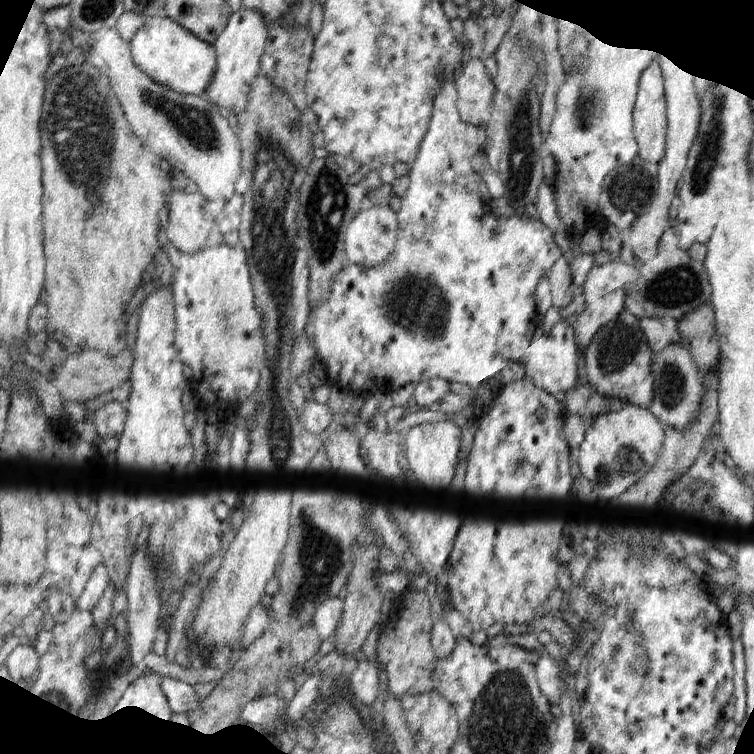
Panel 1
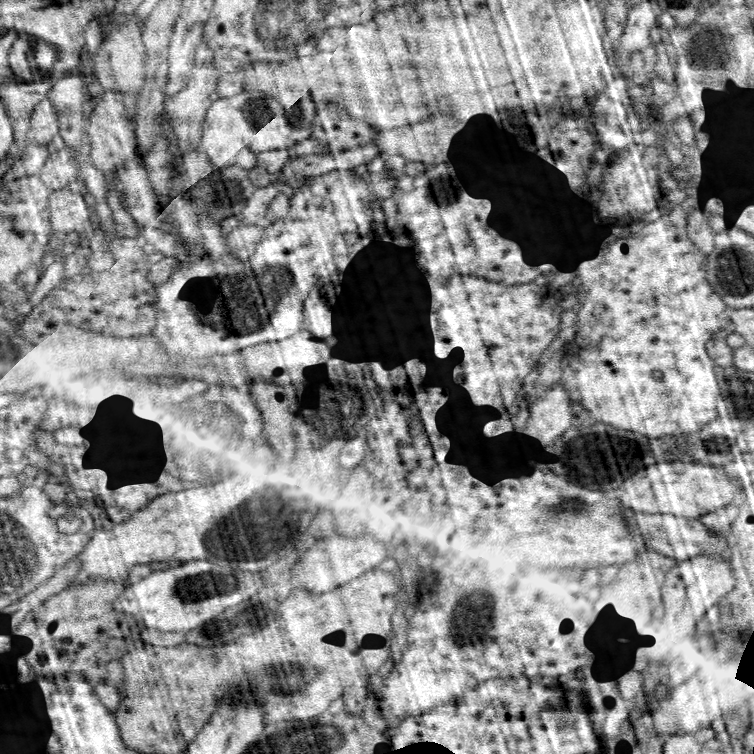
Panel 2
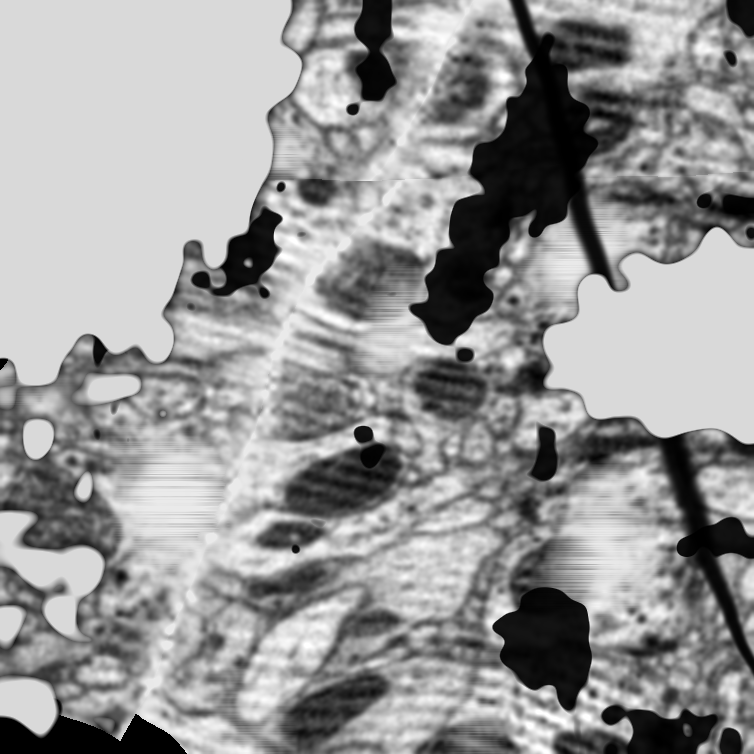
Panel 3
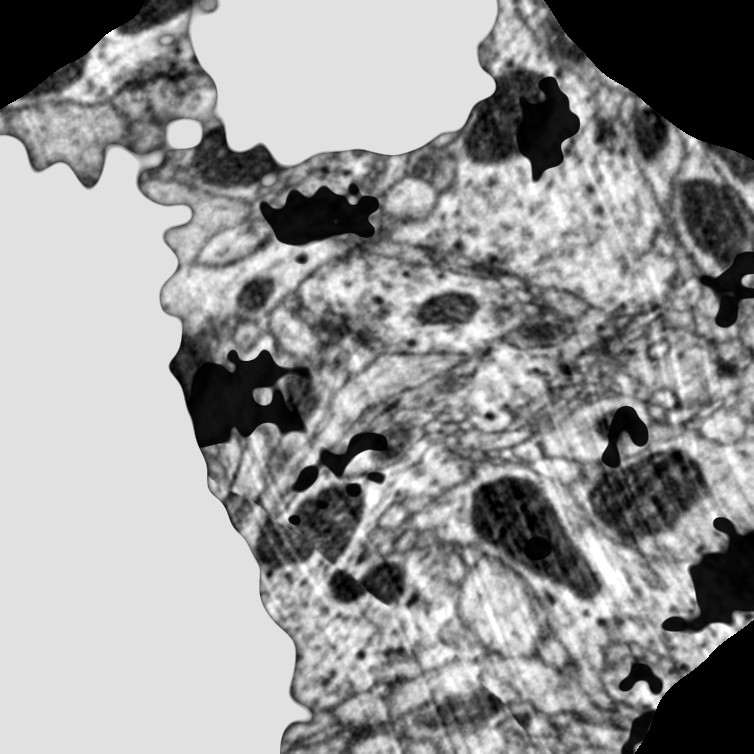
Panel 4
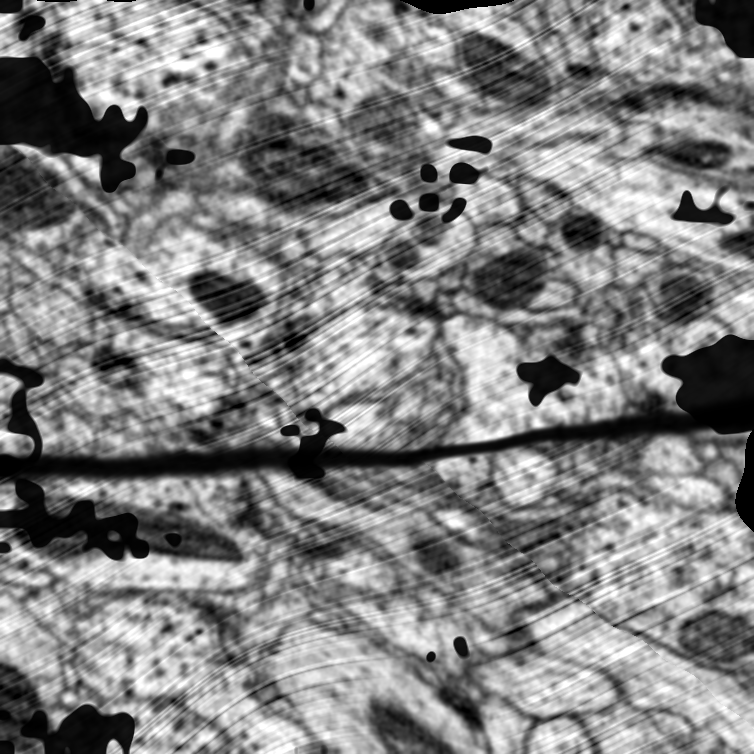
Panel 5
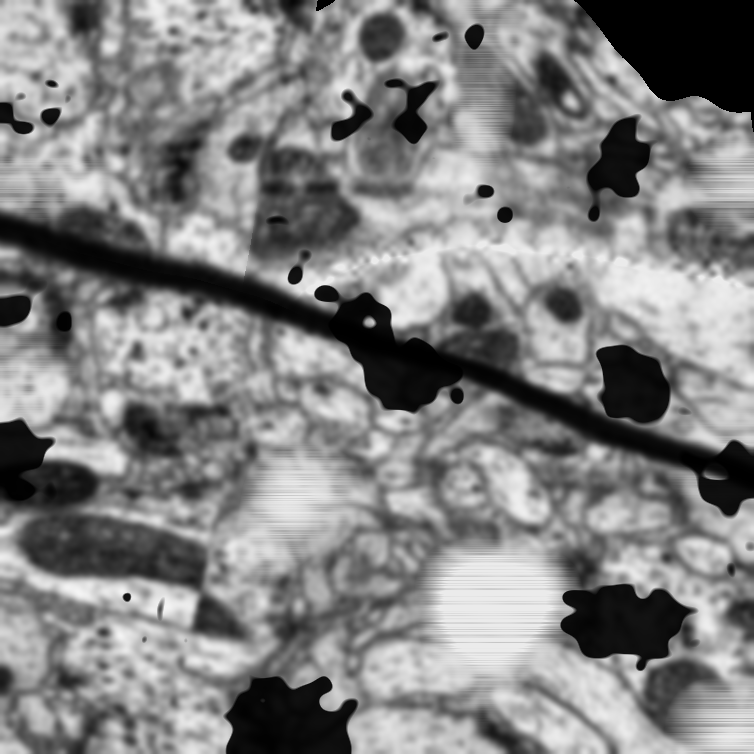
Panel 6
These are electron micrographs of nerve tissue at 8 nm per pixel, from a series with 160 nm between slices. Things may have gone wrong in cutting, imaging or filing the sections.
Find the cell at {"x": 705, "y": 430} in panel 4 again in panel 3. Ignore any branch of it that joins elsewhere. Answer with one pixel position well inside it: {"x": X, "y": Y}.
{"x": 709, "y": 52}

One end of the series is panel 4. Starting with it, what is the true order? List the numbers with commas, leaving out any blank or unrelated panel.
4, 3, 2, 6, 5, 1

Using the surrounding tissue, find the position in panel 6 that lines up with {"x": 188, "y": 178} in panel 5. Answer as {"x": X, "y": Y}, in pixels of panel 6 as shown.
{"x": 210, "y": 187}

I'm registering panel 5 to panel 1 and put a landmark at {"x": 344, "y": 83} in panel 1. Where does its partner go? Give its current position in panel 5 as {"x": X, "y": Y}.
{"x": 649, "y": 602}

